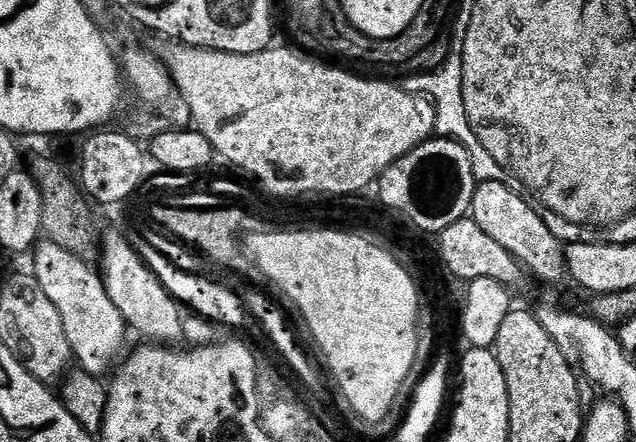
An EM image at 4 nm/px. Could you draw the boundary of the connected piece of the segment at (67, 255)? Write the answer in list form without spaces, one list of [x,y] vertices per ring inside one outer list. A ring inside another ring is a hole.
[[[51,240],[39,241],[33,247],[33,254],[34,279],[59,309],[60,318],[64,320],[64,332],[68,335],[70,352],[77,365],[89,374],[109,375],[123,357],[122,345],[126,342],[128,327],[120,308],[116,308],[116,304],[108,296],[101,273],[91,263],[77,258],[68,248],[62,248]]]

